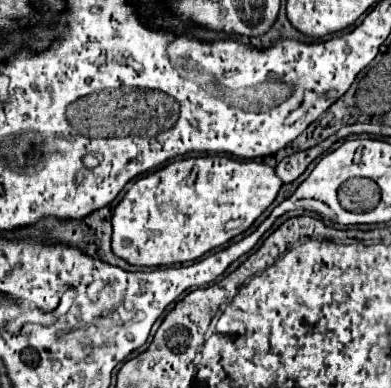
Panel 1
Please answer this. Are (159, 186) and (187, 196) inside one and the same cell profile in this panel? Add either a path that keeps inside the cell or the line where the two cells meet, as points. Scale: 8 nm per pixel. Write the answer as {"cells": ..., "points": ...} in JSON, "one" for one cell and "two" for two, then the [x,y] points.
{"cells":"one","points":[[174,187]]}

